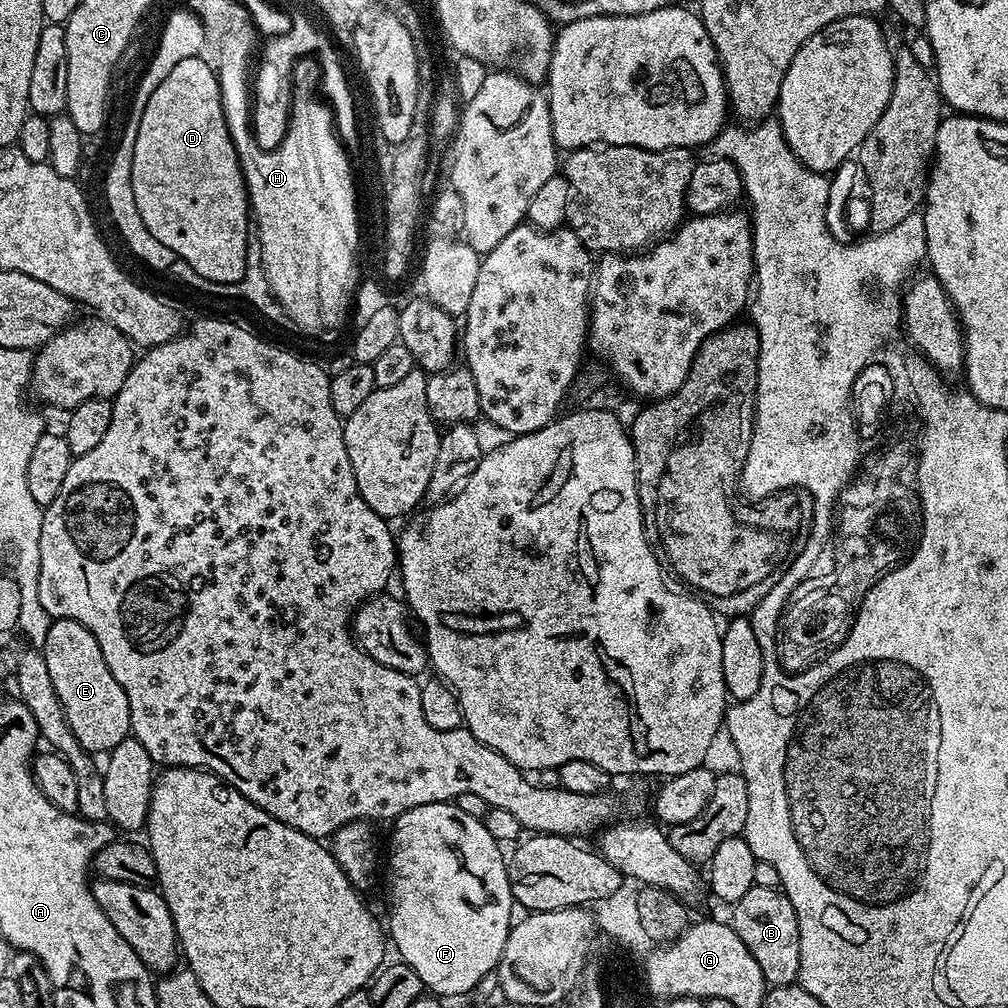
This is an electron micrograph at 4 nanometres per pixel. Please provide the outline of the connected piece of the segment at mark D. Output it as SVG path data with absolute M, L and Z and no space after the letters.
M183 59L150 95L134 127L132 185L134 202L138 206L138 214L142 214L142 222L146 222L146 230L150 230L158 242L170 246L177 260L186 262L194 274L202 274L202 278L212 283L238 283L247 266L250 205L240 158L223 114L215 70L205 59Z

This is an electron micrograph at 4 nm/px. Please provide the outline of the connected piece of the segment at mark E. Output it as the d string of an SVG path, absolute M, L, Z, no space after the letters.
M53 619L48 625L42 651L46 658L46 670L50 670L50 679L54 681L54 690L58 690L58 702L62 702L66 722L70 722L70 730L74 730L78 742L91 754L111 752L114 746L118 746L118 742L125 740L131 733L130 706L122 686L118 686L114 674L110 674L110 666L106 666L106 658L102 658L102 650L98 650L94 634L73 620Z

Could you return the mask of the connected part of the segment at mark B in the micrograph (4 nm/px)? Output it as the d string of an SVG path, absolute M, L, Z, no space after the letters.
M753 886L742 894L737 904L731 905L730 923L734 934L742 938L746 950L754 954L754 962L762 970L764 981L770 986L777 984L795 984L800 978L800 935L798 918L790 898L780 888Z

